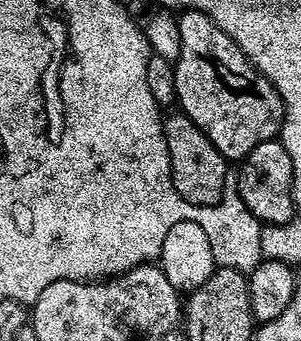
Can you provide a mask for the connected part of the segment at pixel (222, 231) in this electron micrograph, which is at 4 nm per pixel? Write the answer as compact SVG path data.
M229 166L217 200L211 203L187 202L184 209L178 212L178 222L196 224L203 229L208 236L215 266L249 273L258 267L263 258L260 245L262 224L240 197L239 173L240 169L237 166Z

